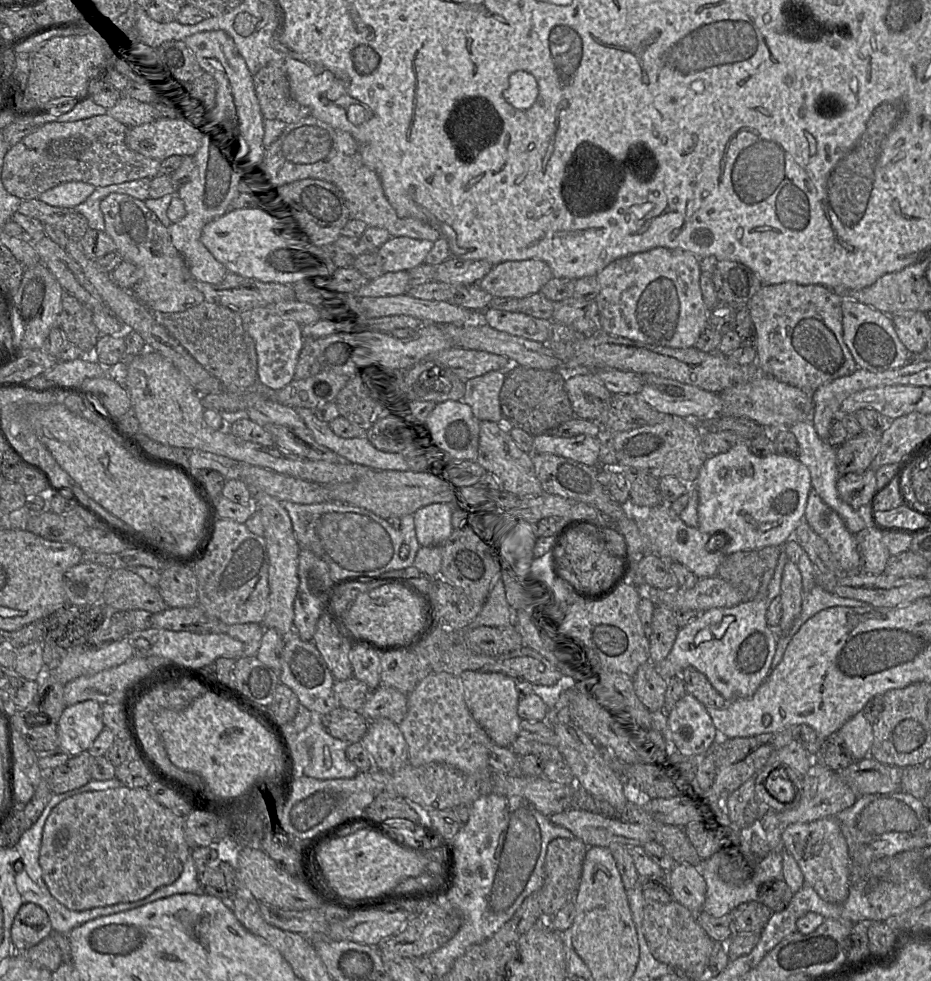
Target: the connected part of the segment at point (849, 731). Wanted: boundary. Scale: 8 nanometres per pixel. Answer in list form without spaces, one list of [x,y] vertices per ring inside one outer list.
[[[863,712],[851,717],[838,732],[855,761],[870,756],[874,738],[873,725],[865,718]]]

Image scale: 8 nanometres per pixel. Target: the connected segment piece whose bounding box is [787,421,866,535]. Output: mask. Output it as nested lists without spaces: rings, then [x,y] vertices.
[[[803,421],[795,423],[787,428],[788,431],[793,433],[799,445],[799,453],[797,458],[803,463],[810,471],[812,489],[817,492],[822,501],[836,511],[844,521],[847,529],[855,535],[859,531],[866,528],[866,523],[850,505],[842,501],[838,495],[836,483],[839,474],[836,467],[836,449],[828,444],[826,440],[821,439],[814,426],[810,421]]]

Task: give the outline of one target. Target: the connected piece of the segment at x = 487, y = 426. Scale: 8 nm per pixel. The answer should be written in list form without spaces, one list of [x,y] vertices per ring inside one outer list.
[[[480,421],[479,443],[475,457],[484,469],[493,472],[500,485],[514,495],[533,495],[545,492],[542,490],[534,469],[533,454],[523,451],[503,423]]]

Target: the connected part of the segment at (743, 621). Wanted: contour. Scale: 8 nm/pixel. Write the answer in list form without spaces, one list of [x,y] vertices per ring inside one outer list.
[[[769,599],[744,601],[729,608],[712,608],[679,629],[668,656],[655,666],[665,677],[679,676],[683,669],[692,666],[703,673],[712,686],[732,701],[750,697],[770,673],[775,655],[778,634],[766,623]]]

